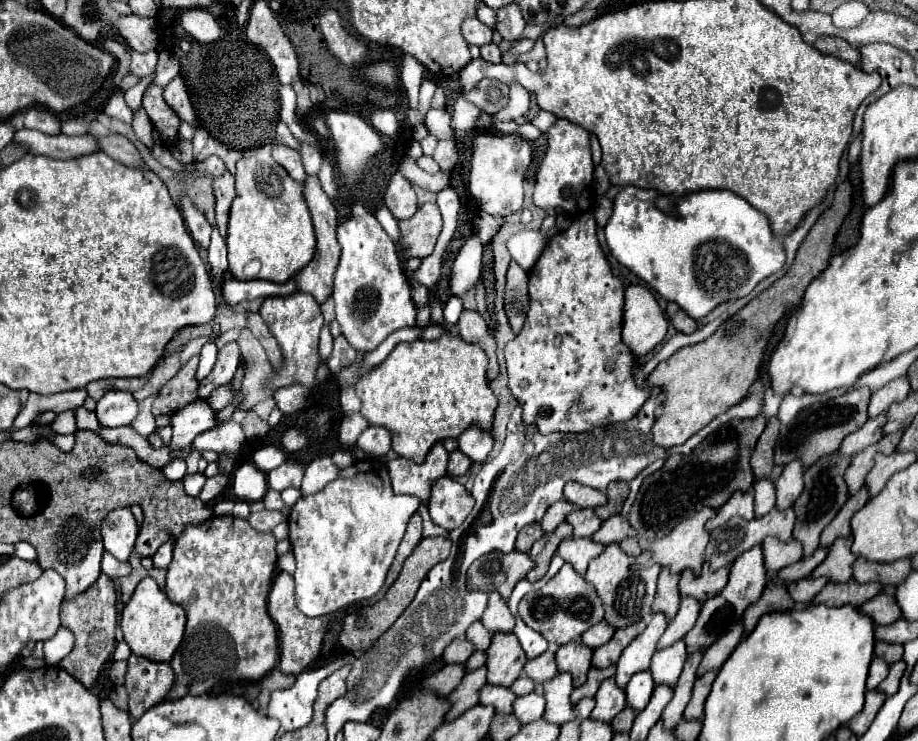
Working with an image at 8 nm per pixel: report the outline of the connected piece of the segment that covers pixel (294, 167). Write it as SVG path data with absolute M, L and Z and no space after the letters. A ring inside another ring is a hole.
M273 144L273 158L293 176L293 180L297 182L305 182L307 174L305 174L305 168L303 168L303 162L301 162L301 154L289 146L283 146L283 144Z

